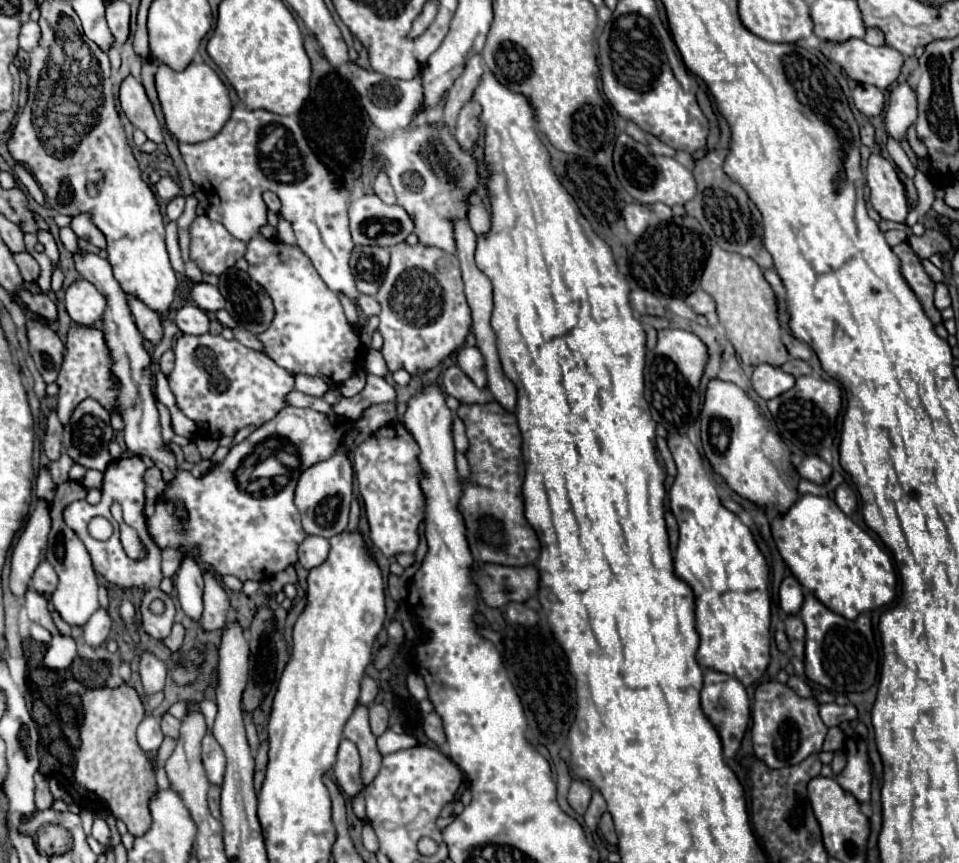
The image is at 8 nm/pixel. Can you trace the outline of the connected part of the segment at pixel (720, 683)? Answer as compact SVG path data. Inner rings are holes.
M705 671L705 687L701 691L701 707L721 735L723 755L727 759L733 759L735 753L739 751L741 739L743 739L747 723L749 723L749 699L747 699L745 687L735 677L729 677L729 675L717 673L717 671Z

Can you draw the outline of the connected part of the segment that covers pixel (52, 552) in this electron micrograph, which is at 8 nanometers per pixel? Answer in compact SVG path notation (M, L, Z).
M65 481L61 485L57 485L55 489L55 497L53 497L53 505L51 505L51 519L53 519L53 527L49 533L49 549L45 559L53 565L53 569L59 575L59 585L51 595L51 603L55 605L55 609L61 613L61 617L69 623L69 625L85 625L85 621L99 609L99 601L97 601L97 577L91 565L91 557L87 547L83 545L83 541L77 537L77 533L73 529L67 527L67 523L63 521L63 511L67 505L71 505L77 499L85 499L87 497L87 489L79 483L79 481Z

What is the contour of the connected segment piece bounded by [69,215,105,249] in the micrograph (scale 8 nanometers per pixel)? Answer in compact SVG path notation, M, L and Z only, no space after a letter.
M77 215L77 217L73 217L73 221L71 221L69 227L73 229L73 233L75 233L79 239L85 239L85 241L93 243L93 245L99 247L99 249L105 249L105 237L103 237L103 233L89 221L89 217Z

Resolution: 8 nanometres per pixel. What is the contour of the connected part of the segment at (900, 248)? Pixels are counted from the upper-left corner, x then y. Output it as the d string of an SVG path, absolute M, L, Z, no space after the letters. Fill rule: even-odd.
M901 243L897 247L893 247L893 253L899 257L901 261L901 273L903 279L907 281L907 285L913 289L913 293L917 295L917 299L923 305L923 311L927 313L927 317L931 319L933 325L941 323L941 313L937 311L937 307L933 305L933 293L935 293L935 283L933 279L925 273L921 259L913 253L913 249L909 247L909 243Z

